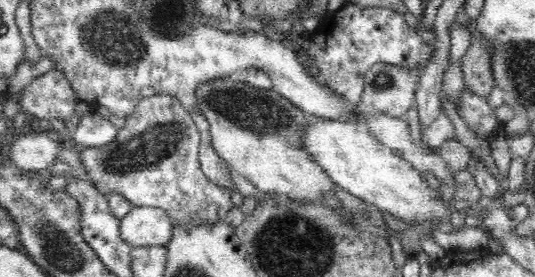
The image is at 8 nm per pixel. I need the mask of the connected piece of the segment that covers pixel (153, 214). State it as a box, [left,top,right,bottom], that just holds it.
[120,207,173,246]

